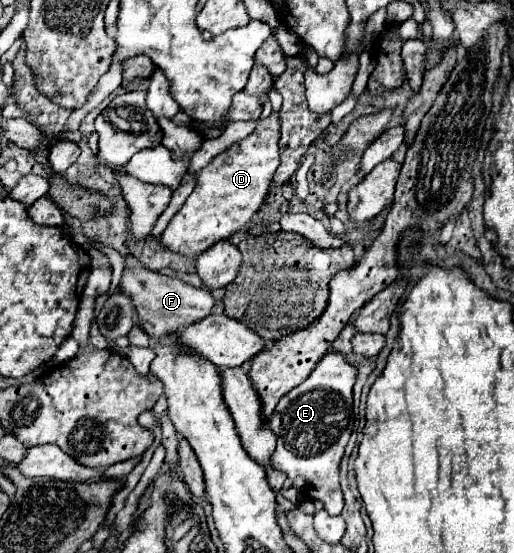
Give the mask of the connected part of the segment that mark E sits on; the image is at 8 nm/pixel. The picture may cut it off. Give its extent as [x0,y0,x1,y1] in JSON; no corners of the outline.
[268,352,358,516]

